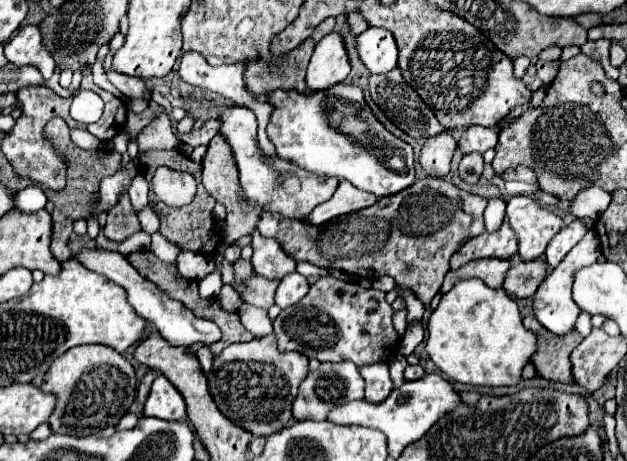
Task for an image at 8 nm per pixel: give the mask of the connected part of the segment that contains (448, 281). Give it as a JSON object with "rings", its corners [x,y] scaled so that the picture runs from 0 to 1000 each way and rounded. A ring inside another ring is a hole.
{"rings":[[[774,560],[774,564],[761,564],[761,568],[748,568],[742,577],[735,577],[732,586],[716,586],[710,594],[707,620],[703,620],[703,638],[716,633],[716,625],[722,625],[729,612],[745,607],[745,603],[764,603],[770,607],[777,620],[783,625],[796,625],[805,590],[812,586],[815,568],[799,568],[793,560]]]}

